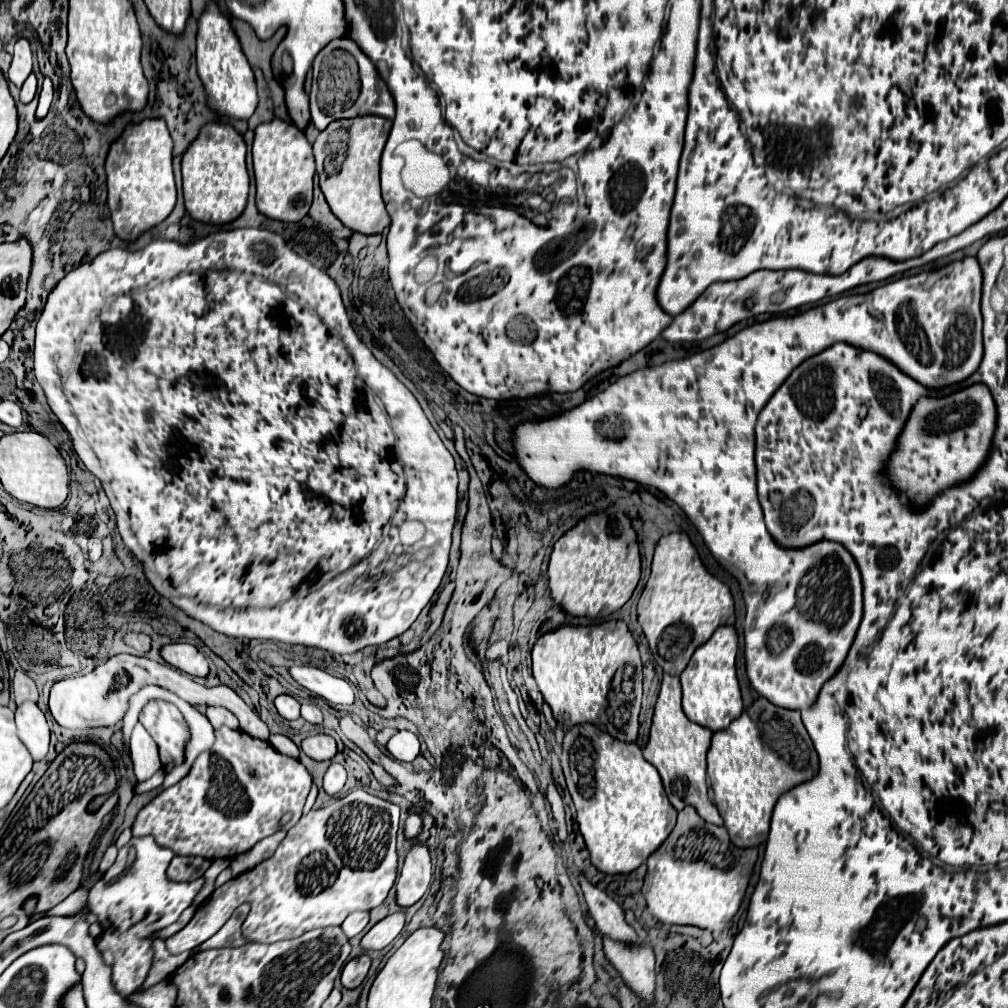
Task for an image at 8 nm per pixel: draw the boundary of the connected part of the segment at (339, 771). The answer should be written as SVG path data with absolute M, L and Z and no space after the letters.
M331 764L329 770L325 772L325 778L323 778L323 788L327 794L335 796L341 792L341 788L345 786L345 780L347 780L347 772L341 764Z

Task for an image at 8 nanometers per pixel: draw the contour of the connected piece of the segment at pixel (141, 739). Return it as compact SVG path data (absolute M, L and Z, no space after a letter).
M139 722L135 724L131 734L131 764L133 764L133 774L137 778L137 784L145 782L161 768L157 746L149 736L149 732Z

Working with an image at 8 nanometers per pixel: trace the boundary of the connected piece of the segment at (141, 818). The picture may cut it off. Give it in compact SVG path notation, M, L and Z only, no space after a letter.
M219 728L215 734L215 744L195 760L191 772L179 784L159 792L159 796L155 796L137 814L133 836L153 836L159 846L165 846L181 856L203 856L217 860L235 858L237 854L251 850L259 840L279 830L279 820L287 812L293 814L289 828L297 824L311 788L311 776L307 768L297 758L283 756L269 742L255 740L241 730Z

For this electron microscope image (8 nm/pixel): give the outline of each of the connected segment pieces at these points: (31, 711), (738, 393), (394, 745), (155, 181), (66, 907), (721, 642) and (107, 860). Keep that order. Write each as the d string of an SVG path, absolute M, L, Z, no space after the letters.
M23 702L15 710L17 736L31 752L33 760L43 760L49 750L49 724L35 702Z
M965 256L963 260L951 262L939 270L931 270L931 272L921 272L915 276L907 276L907 278L899 278L895 282L889 282L885 286L875 288L873 292L861 294L861 296L841 296L837 300L831 300L827 304L815 306L803 314L791 316L791 318L769 318L765 322L757 322L753 326L747 326L743 330L739 330L735 336L727 338L725 342L721 342L719 346L705 350L705 352L697 352L693 356L681 358L681 360L671 360L665 362L661 366L647 366L641 370L635 370L619 380L615 380L613 384L609 384L605 390L597 392L595 396L591 396L589 400L585 400L583 404L561 412L557 416L551 418L543 418L543 420L535 420L535 422L521 422L519 426L515 426L511 430L511 444L513 444L513 456L519 464L519 468L527 474L529 480L533 480L537 486L549 488L549 490L557 490L567 486L577 472L593 472L593 474L605 474L605 476L617 476L617 478L625 478L625 480L633 480L637 484L643 486L651 486L657 488L659 492L663 492L669 500L673 500L685 514L687 518L695 524L695 528L699 530L699 534L703 536L703 542L707 544L707 548L711 550L713 558L729 572L733 574L743 590L743 600L747 606L747 618L745 618L745 662L747 662L747 678L751 682L751 686L763 696L767 698L771 704L775 706L783 706L789 710L801 710L805 706L813 706L817 700L817 694L821 690L821 686L835 676L835 672L841 668L841 664L847 658L847 652L855 640L861 616L863 616L863 598L861 598L861 574L859 568L853 560L853 556L837 542L819 542L813 544L809 548L803 550L783 550L781 546L777 546L769 536L765 522L763 522L763 512L759 506L756 486L756 465L753 456L755 456L755 426L759 412L763 410L763 406L769 402L769 398L773 396L773 392L785 382L785 378L791 374L791 370L795 366L799 366L805 358L819 354L821 350L825 350L827 346L835 344L835 342L847 342L859 348L867 348L871 352L883 354L887 356L891 362L895 362L903 372L911 374L911 378L915 378L917 382L929 386L929 388L939 388L939 386L951 386L957 384L961 380L965 380L969 374L973 374L979 368L979 362L983 358L983 336L981 336L981 312L979 312L979 302L981 302L981 268L975 256Z
M401 730L389 740L387 750L401 762L413 762L419 756L419 738L409 730Z
M147 118L141 124L129 124L121 138L111 146L105 162L107 170L107 206L111 210L111 222L115 236L125 240L125 242L135 242L145 230L155 228L161 224L171 210L175 208L175 180L173 180L173 170L171 170L171 150L173 150L173 140L169 136L169 130L165 126L165 120L161 118Z
M79 888L75 890L69 898L65 898L61 904L57 904L55 908L51 908L47 912L47 916L67 916L67 914L75 914L83 908L83 904L87 902L87 888Z
M721 626L703 646L699 646L699 650L695 650L691 662L679 676L683 688L685 716L691 722L709 728L711 732L725 730L743 712L739 682L735 674L735 656L737 656L737 632L733 626Z
M111 844L111 846L105 850L103 858L101 858L99 872L107 872L107 870L109 870L109 866L115 862L115 858L117 858L117 846L115 846L115 844Z

